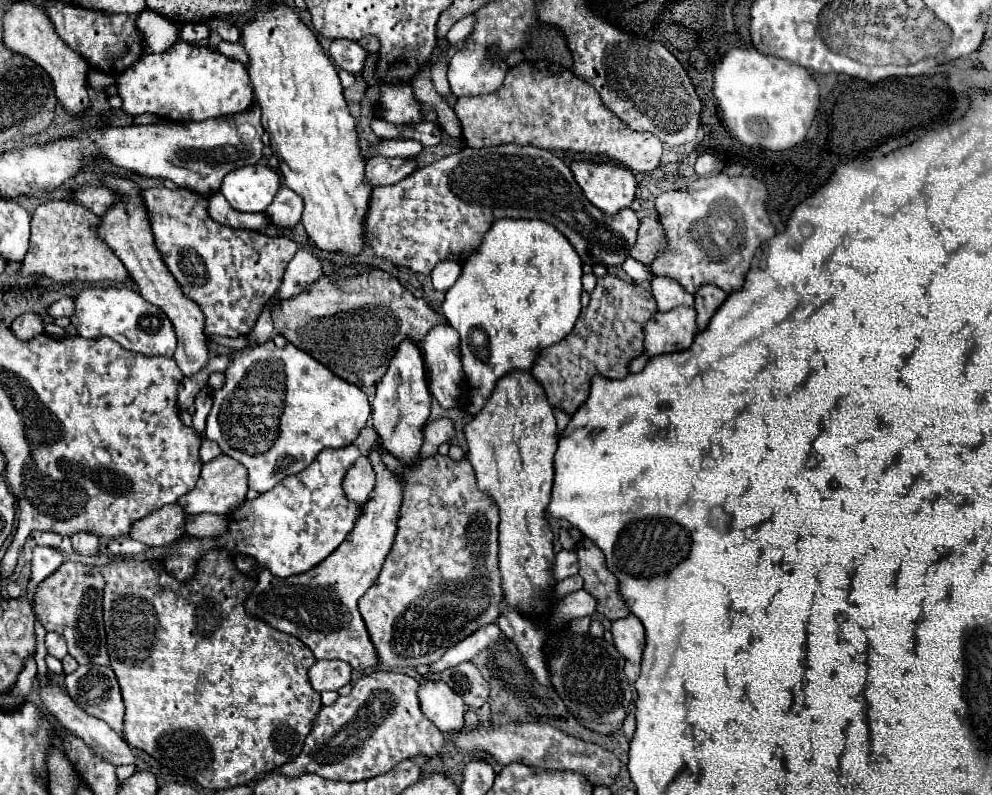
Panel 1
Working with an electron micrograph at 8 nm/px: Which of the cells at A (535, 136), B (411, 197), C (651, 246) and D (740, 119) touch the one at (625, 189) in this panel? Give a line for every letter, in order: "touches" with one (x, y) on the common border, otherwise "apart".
A: touches (622, 167)
B: touches (588, 199)
C: apart
D: apart

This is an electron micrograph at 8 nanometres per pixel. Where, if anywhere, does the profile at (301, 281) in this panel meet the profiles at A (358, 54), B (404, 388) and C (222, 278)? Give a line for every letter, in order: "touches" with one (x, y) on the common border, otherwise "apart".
A: apart
B: apart
C: touches (284, 273)

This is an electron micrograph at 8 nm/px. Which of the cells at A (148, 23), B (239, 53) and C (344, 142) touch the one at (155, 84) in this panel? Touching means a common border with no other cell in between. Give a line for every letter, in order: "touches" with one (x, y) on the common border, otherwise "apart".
A: touches (163, 50)
B: touches (231, 58)
C: touches (250, 83)

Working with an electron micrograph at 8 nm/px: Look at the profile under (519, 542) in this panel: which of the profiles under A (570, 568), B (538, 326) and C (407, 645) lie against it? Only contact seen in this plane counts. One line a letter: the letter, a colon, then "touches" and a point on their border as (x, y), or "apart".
A: touches (551, 569)
B: touches (496, 383)
C: touches (497, 526)

